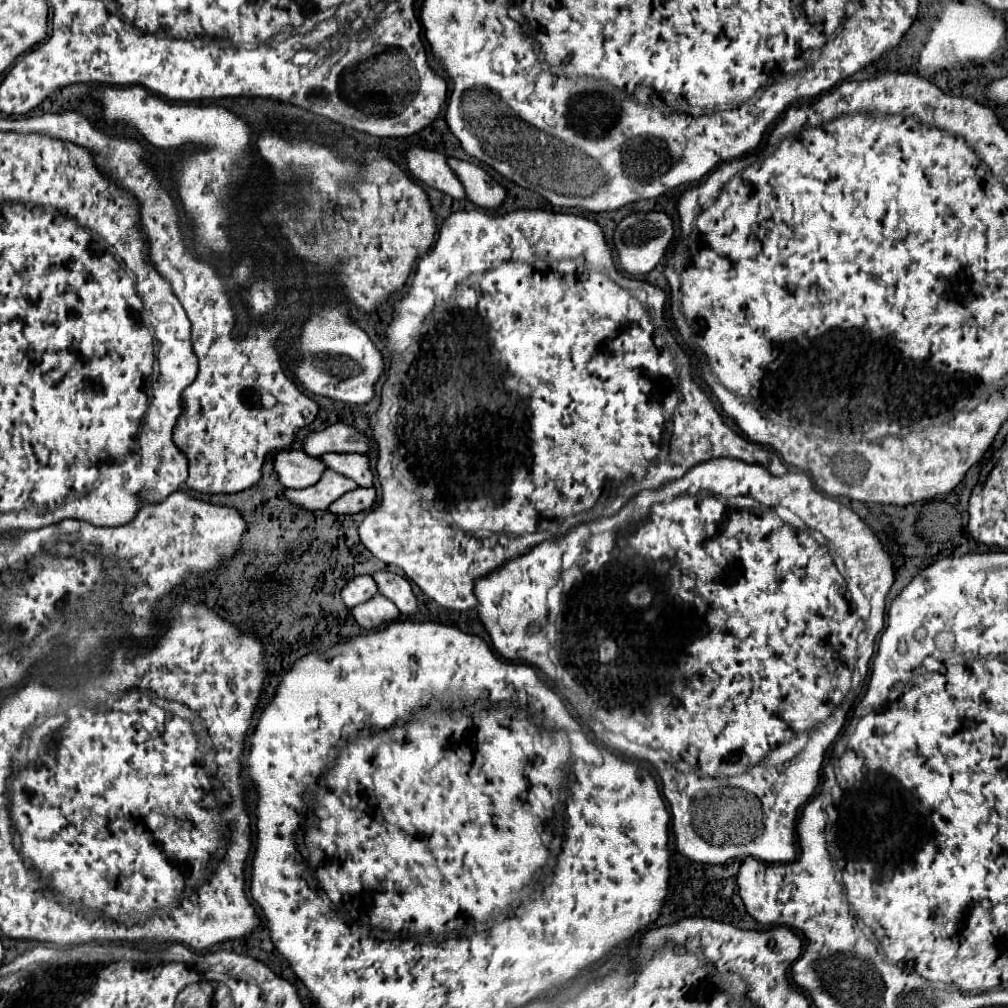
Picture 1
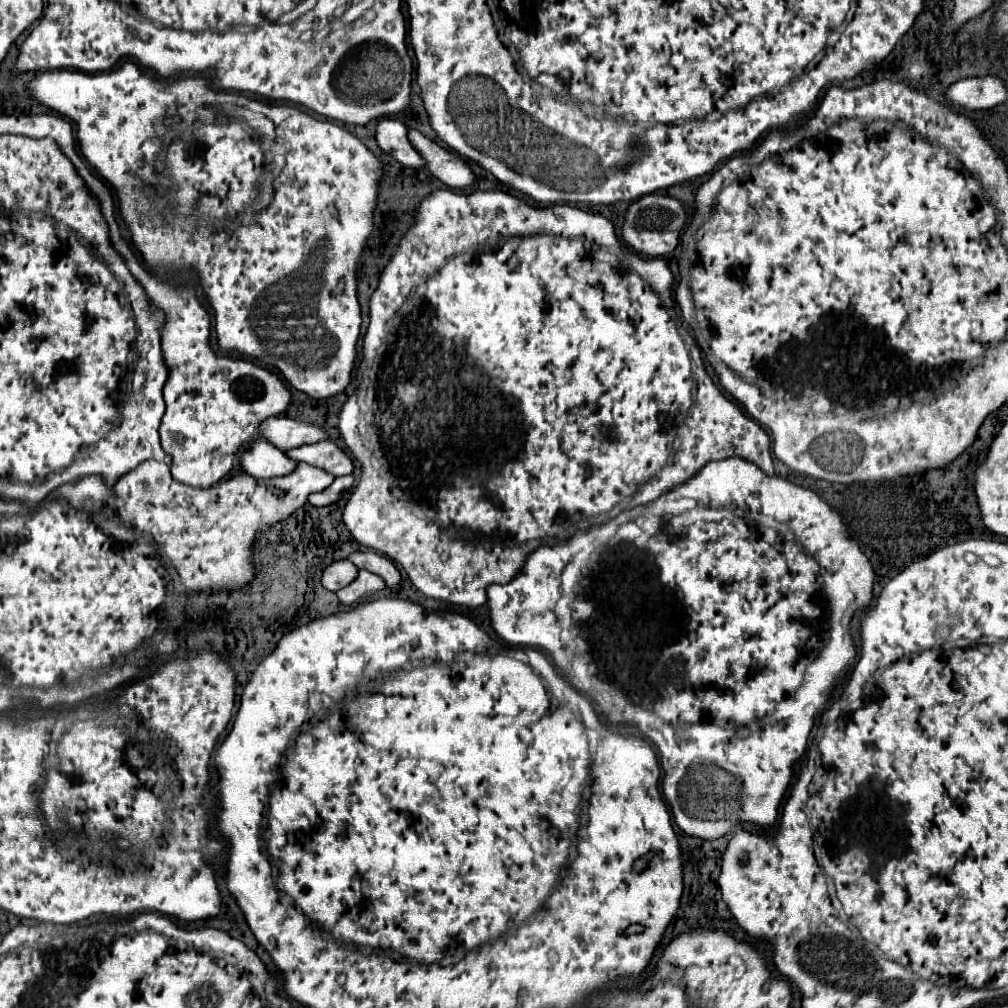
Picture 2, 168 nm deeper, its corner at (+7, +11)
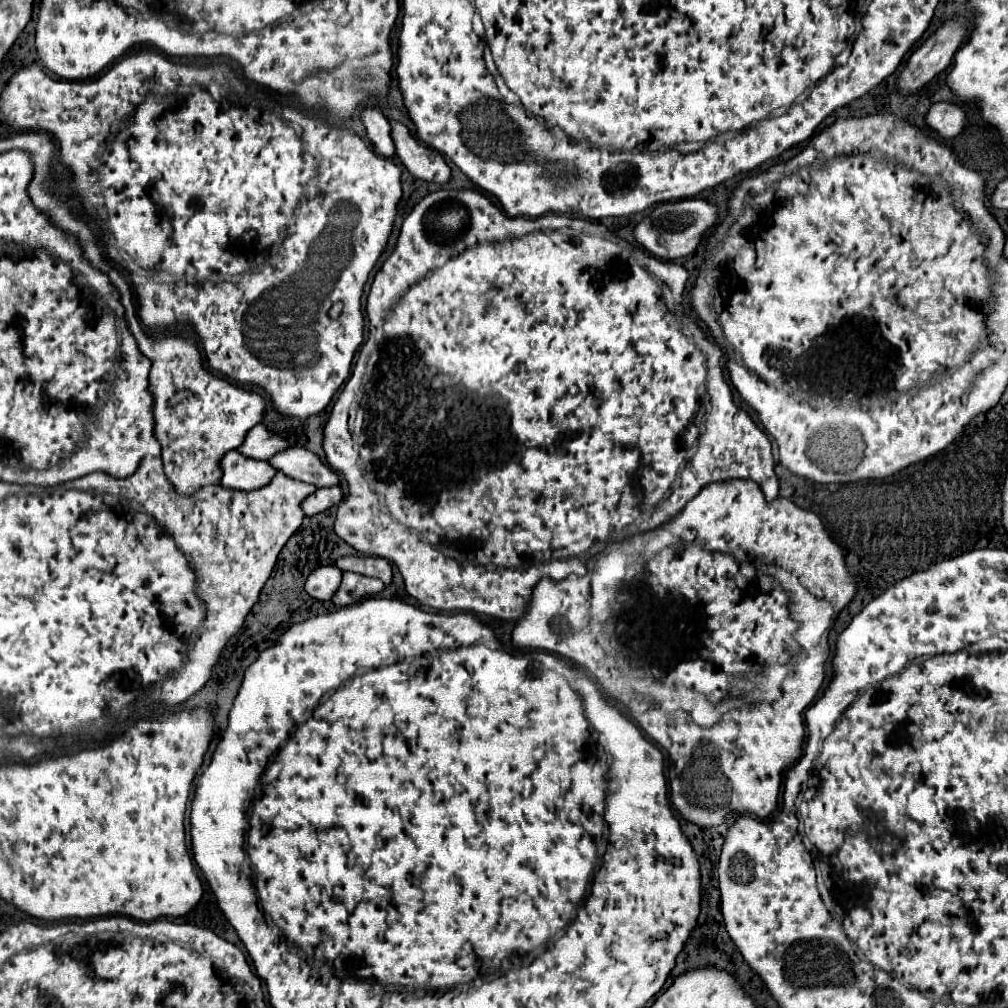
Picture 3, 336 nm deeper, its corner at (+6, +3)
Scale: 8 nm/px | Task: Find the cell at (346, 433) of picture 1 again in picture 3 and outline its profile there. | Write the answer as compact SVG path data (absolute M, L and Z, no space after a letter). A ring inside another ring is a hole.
M255 424L249 432L247 438L243 440L243 446L239 446L237 450L247 456L247 458L255 458L255 460L269 460L275 452L285 450L289 444L277 436L271 434L263 424Z

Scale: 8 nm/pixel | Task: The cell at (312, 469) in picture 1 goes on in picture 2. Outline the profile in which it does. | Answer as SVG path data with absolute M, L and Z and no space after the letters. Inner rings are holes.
M254 440L246 452L238 452L238 458L244 472L254 478L286 476L298 466L292 458L286 458L284 450L270 446L266 440Z

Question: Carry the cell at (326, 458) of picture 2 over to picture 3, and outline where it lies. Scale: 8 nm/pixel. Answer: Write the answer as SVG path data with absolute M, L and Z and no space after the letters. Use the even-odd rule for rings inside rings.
M305 448L281 450L273 458L269 458L269 464L277 472L283 472L285 476L307 482L307 484L313 484L317 488L339 484L337 474L329 466L325 466L319 460L319 456L315 456L313 452L309 452Z

